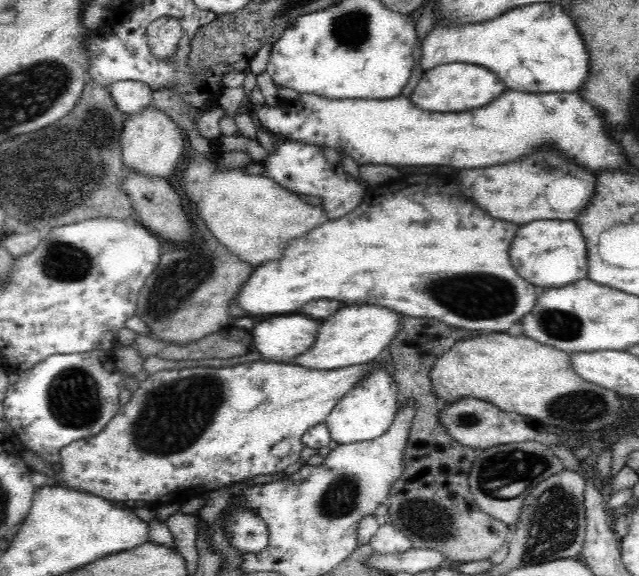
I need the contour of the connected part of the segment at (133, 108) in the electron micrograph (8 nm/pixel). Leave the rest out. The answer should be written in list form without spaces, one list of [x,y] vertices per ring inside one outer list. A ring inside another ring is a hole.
[[[115,81],[109,85],[109,93],[115,109],[129,117],[151,107],[155,91],[143,81]]]

